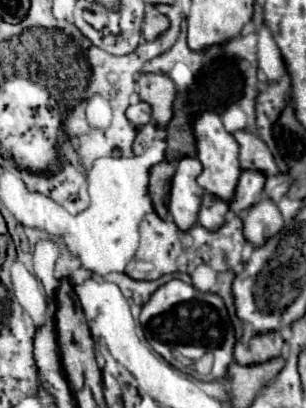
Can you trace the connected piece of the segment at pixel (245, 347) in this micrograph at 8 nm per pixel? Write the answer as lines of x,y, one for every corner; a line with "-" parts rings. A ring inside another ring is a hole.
278,331
270,333
256,333
248,343
238,341
234,349
234,357
240,365
254,365
254,363
264,363
272,357
278,357
282,353
284,339

